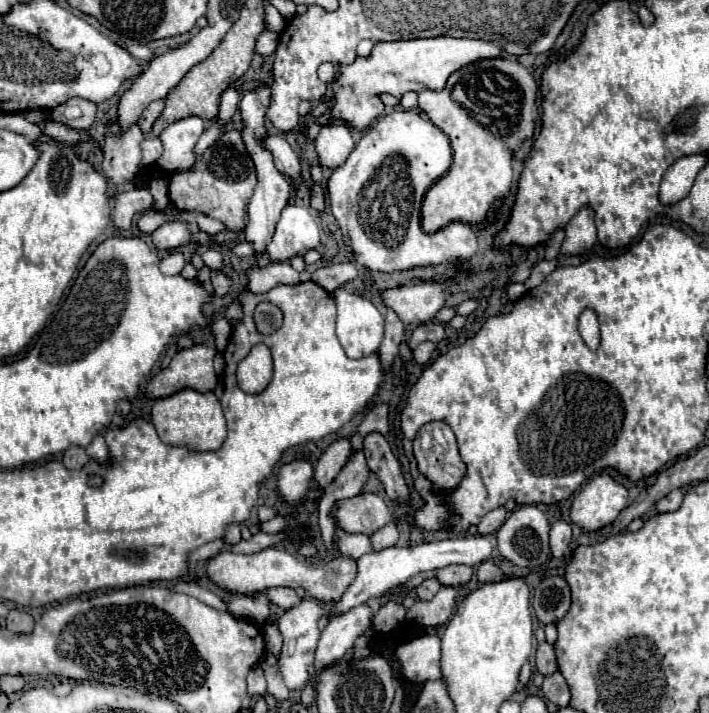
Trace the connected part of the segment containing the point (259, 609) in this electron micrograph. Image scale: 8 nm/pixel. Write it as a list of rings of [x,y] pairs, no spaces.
[[[264,593],[254,595],[254,603],[250,603],[250,599],[242,599],[242,603],[234,603],[234,611],[232,615],[238,619],[244,619],[248,623],[254,625],[262,625],[266,623],[266,617],[270,613],[270,601],[266,599]]]

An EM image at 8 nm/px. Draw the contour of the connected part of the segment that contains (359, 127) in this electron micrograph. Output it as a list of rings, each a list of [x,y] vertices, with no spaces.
[[[434,37],[434,39],[412,39],[412,41],[390,41],[390,43],[376,43],[372,49],[370,57],[358,57],[350,65],[338,65],[338,75],[332,81],[332,93],[334,93],[334,107],[332,107],[332,119],[344,121],[352,125],[356,131],[366,131],[374,119],[380,117],[384,111],[384,103],[380,101],[382,93],[390,93],[401,99],[408,91],[442,91],[446,85],[448,77],[456,71],[462,69],[464,65],[470,65],[478,59],[490,59],[490,57],[500,57],[502,49],[496,43],[486,43],[480,39],[452,39],[452,37]]]

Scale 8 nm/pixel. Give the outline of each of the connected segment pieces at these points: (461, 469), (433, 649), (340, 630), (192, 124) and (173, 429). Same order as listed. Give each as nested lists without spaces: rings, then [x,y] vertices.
[[[442,421],[426,423],[418,431],[418,435],[414,439],[414,457],[416,457],[416,463],[418,463],[420,475],[426,477],[432,483],[434,495],[444,497],[444,495],[452,493],[460,485],[462,477],[466,475],[466,465],[460,459],[460,453],[458,453],[458,447],[456,447],[456,437],[454,437],[452,429]]]
[[[422,635],[396,649],[396,657],[402,667],[406,681],[426,683],[430,679],[440,679],[440,637]]]
[[[358,605],[344,615],[330,619],[316,647],[314,667],[326,669],[332,663],[340,661],[346,655],[346,651],[354,647],[354,641],[360,637],[360,633],[370,625],[370,617],[372,617],[370,607]]]
[[[186,117],[168,125],[160,133],[164,151],[157,161],[157,168],[174,175],[190,171],[196,163],[196,143],[204,133],[204,119]]]
[[[182,389],[170,397],[158,399],[152,405],[152,423],[164,443],[188,445],[194,451],[216,451],[226,441],[226,419],[220,399],[210,393],[198,393],[194,389]]]

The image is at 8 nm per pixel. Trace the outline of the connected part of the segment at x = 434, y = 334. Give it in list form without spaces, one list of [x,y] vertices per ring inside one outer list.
[[[430,321],[430,323],[418,325],[418,327],[412,331],[412,335],[410,335],[410,339],[408,339],[408,345],[410,345],[410,349],[416,349],[416,347],[418,347],[420,343],[424,343],[424,341],[438,343],[438,341],[442,341],[442,339],[444,339],[444,325]]]

